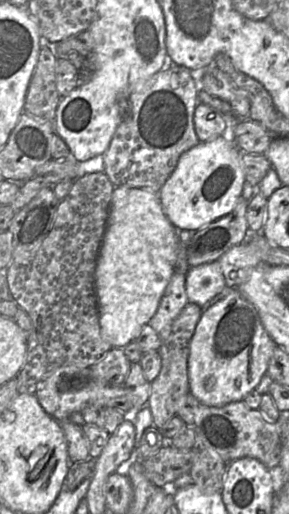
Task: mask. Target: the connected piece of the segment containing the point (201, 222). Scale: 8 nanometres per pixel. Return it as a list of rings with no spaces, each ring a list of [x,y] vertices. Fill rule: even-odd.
[[[222,136],[200,142],[184,152],[176,168],[166,180],[158,197],[163,212],[177,230],[197,231],[203,226],[228,215],[242,195],[245,175],[239,158],[239,149],[234,141],[227,141]]]

